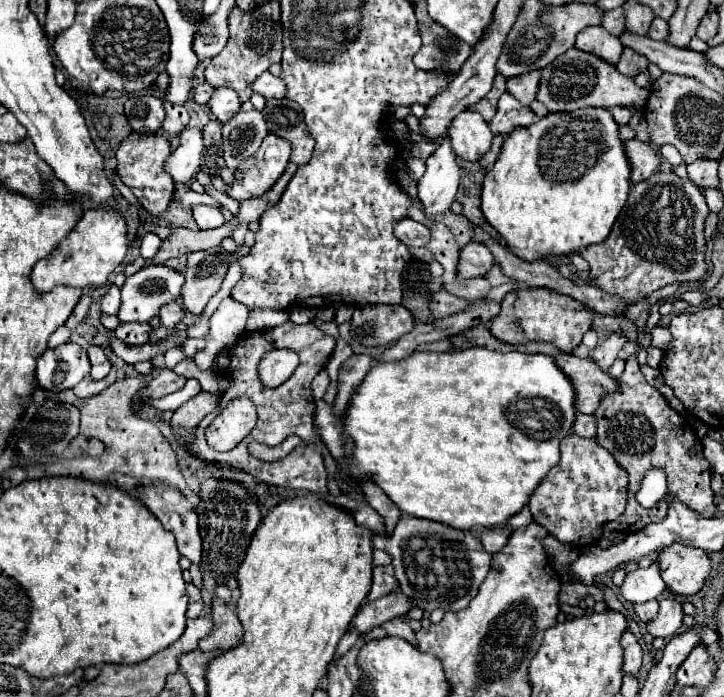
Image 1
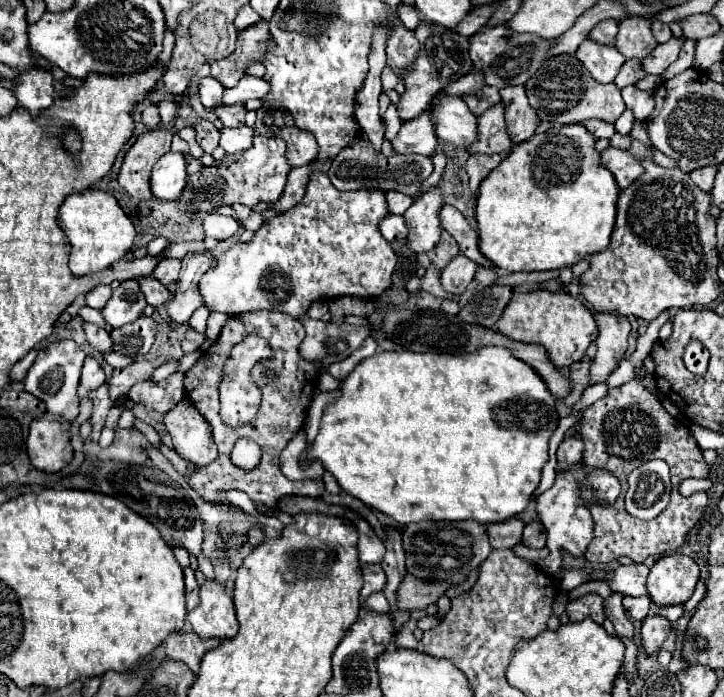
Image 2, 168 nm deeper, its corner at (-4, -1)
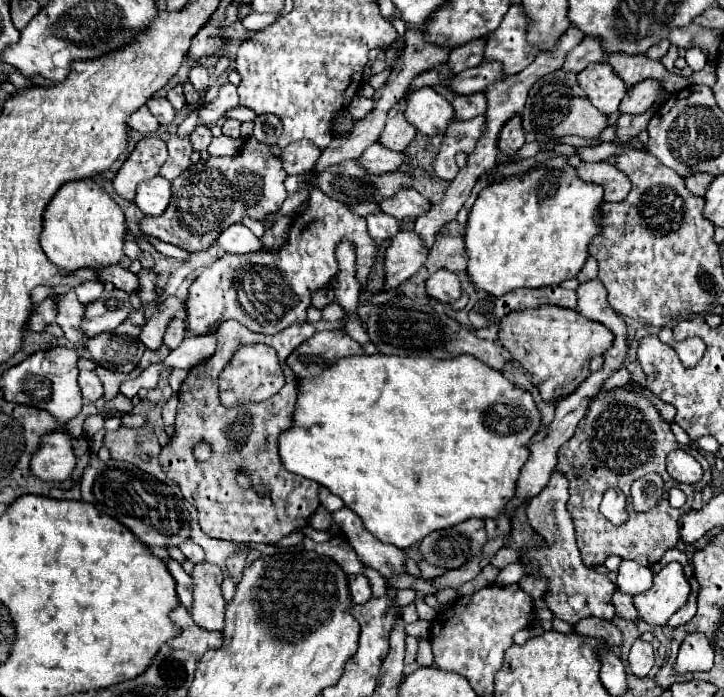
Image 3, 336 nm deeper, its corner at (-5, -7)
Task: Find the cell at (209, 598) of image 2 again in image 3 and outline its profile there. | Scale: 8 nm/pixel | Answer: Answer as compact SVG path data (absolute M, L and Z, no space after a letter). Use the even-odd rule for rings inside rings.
M197 563L193 571L193 621L207 631L223 631L225 599L221 595L223 571L211 563Z

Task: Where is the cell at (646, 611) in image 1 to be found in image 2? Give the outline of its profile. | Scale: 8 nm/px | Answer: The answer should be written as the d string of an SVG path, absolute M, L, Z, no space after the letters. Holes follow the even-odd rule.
M642 595L642 597L624 597L624 599L622 599L622 605L624 605L626 613L628 613L632 619L642 621L642 619L646 619L652 603L650 603L650 599L648 599L646 595Z

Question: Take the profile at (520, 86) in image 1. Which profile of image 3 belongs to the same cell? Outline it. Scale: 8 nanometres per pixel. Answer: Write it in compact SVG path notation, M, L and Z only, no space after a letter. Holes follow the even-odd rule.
M517 113L517 117L511 117L511 121L507 121L507 125L499 131L499 151L503 155L515 155L523 143L525 133L521 127L521 113Z

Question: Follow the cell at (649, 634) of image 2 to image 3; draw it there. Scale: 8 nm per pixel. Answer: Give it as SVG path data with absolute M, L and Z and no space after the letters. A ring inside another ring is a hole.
M637 639L629 651L629 667L635 675L645 677L649 675L649 671L655 665L655 653L653 653L653 645L647 641Z

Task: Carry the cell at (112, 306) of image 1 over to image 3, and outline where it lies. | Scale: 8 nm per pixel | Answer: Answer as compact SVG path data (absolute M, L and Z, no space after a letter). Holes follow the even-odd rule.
M87 281L87 283L83 283L83 285L79 285L77 289L75 289L75 293L77 293L77 297L79 297L79 301L85 305L87 301L95 301L95 299L99 299L101 295L103 295L103 291L105 291L105 285L101 283L101 281Z

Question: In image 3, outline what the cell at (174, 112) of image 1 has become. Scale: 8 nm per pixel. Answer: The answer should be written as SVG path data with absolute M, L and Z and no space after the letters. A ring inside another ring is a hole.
M149 99L147 107L151 109L151 113L157 117L157 121L161 125L171 125L175 119L175 109L171 107L171 103L167 99Z

